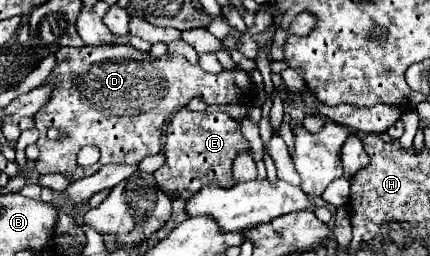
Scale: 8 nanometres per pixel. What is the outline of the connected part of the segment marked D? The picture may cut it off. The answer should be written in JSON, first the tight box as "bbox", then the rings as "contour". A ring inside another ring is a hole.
{"bbox":[34,45,256,179],"contour":[[[130,45],[62,47],[54,55],[58,63],[48,79],[56,79],[56,89],[48,105],[34,115],[40,131],[40,157],[36,159],[40,175],[72,171],[74,179],[82,179],[110,163],[138,165],[146,155],[160,151],[164,121],[198,95],[204,103],[252,107],[256,101],[250,73],[240,67],[208,73],[200,65],[190,65],[184,57],[152,57]],[[48,127],[66,131],[68,139],[50,141],[46,137]],[[84,145],[96,145],[100,149],[100,159],[92,167],[80,167],[76,163],[78,151]]]}

